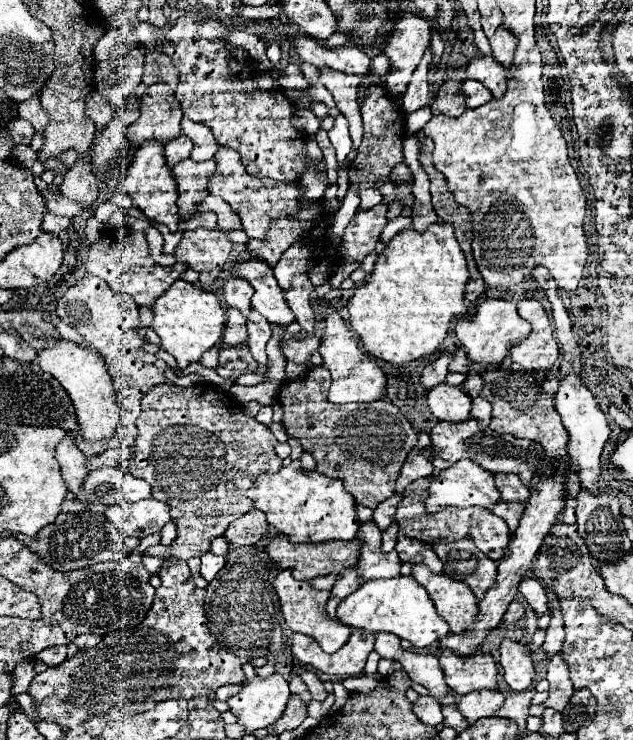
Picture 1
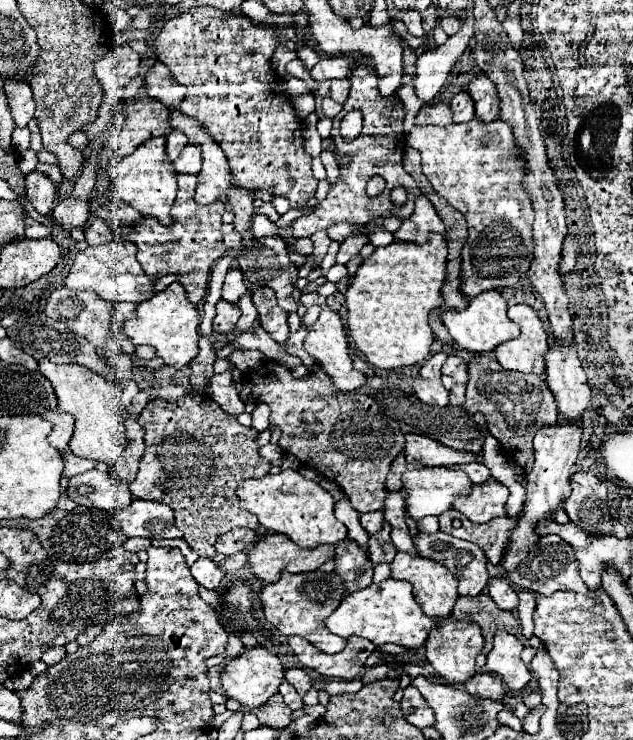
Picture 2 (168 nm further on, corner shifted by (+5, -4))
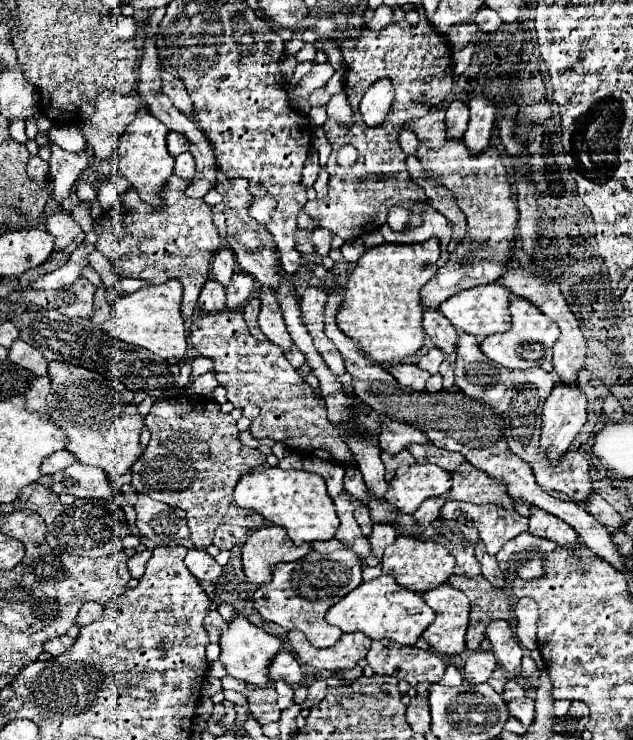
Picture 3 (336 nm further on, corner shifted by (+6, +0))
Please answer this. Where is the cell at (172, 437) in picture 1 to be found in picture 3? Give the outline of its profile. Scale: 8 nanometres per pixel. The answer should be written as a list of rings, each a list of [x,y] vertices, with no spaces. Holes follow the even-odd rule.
[[[176,398],[154,402],[144,422],[152,438],[132,466],[132,486],[168,506],[182,508],[188,518],[190,540],[198,550],[206,550],[212,544],[214,530],[222,524],[238,524],[252,530],[264,524],[258,512],[242,510],[232,500],[238,480],[264,464],[266,456],[240,444],[240,432],[230,414],[222,414],[218,404],[204,398]]]

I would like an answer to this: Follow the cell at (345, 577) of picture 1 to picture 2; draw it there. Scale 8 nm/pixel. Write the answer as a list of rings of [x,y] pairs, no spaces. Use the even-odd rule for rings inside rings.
[[[345,538],[335,546],[335,572],[345,580],[347,592],[355,592],[371,584],[373,564],[367,552],[361,552],[353,540]]]

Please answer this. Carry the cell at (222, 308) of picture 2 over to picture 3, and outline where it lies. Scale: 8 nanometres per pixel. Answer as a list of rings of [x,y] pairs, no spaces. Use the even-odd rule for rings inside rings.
[[[208,280],[200,292],[200,304],[204,312],[222,312],[226,310],[226,292],[222,284],[216,284],[216,280]]]

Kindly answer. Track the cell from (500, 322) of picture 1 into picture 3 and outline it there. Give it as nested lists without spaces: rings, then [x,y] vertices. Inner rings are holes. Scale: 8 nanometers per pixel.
[[[486,284],[486,286],[476,286],[464,292],[454,294],[452,298],[444,300],[440,304],[440,312],[450,320],[450,324],[464,334],[472,336],[492,336],[492,334],[504,334],[510,330],[510,312],[508,312],[508,288],[498,286],[498,284]]]

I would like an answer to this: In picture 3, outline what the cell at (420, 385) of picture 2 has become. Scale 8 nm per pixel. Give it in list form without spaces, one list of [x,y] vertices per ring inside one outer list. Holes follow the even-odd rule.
[[[398,364],[398,366],[394,366],[394,368],[390,370],[390,374],[392,374],[402,386],[408,386],[408,388],[412,388],[412,390],[416,390],[416,392],[424,392],[424,390],[426,390],[426,382],[428,382],[428,378],[430,378],[428,372],[420,370],[420,368],[414,366],[414,364]]]

